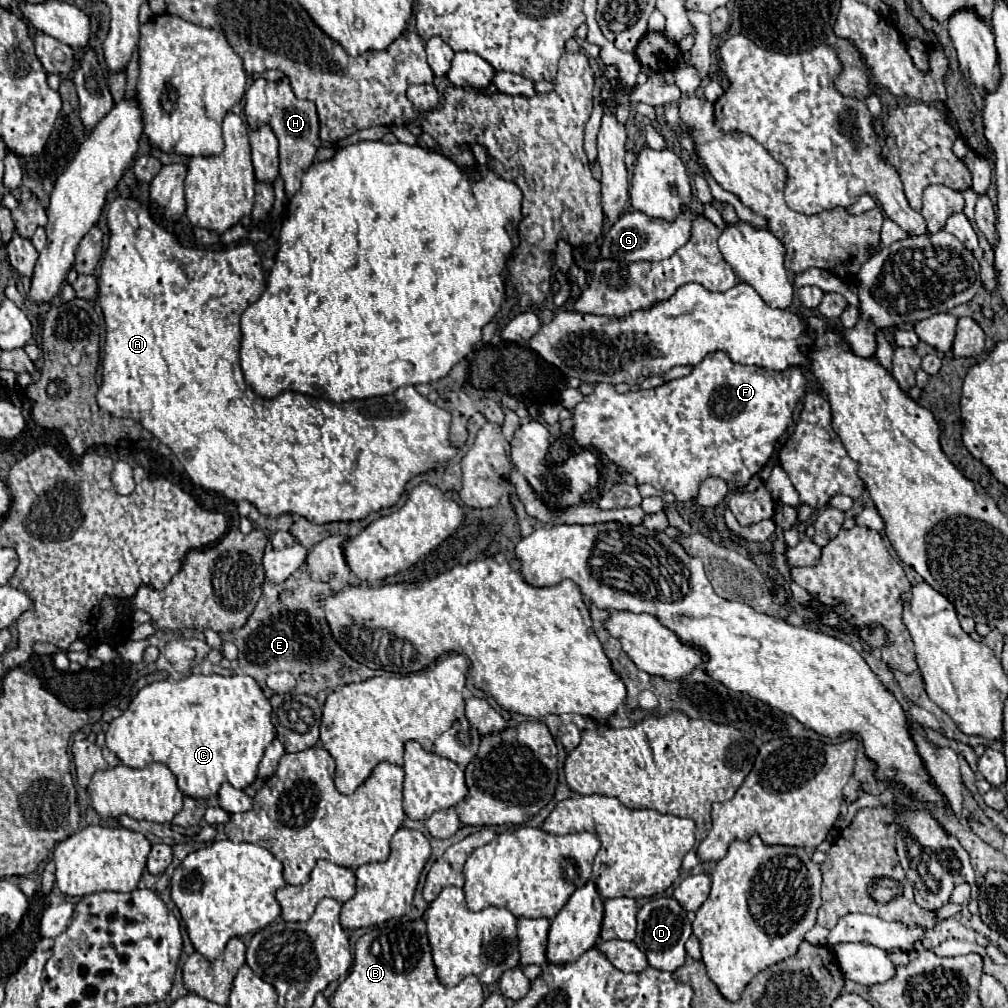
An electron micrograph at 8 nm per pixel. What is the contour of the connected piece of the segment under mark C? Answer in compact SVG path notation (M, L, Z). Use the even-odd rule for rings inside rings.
M190 675L182 681L172 681L172 679L166 679L166 681L158 681L158 683L150 683L146 687L142 687L138 691L138 695L132 699L132 703L128 705L128 709L114 721L110 721L108 725L108 731L106 731L106 747L116 753L116 757L128 765L128 767L146 767L148 763L164 763L176 777L178 781L178 789L188 795L188 797L194 797L194 799L208 799L208 797L214 797L220 789L222 783L230 783L232 787L236 789L246 789L258 775L258 765L262 761L262 755L264 755L264 749L272 743L272 739L276 737L276 729L274 725L270 723L270 713L272 713L272 707L270 707L270 701L264 697L260 685L248 677L248 675L232 675L232 677L222 677L222 675Z

